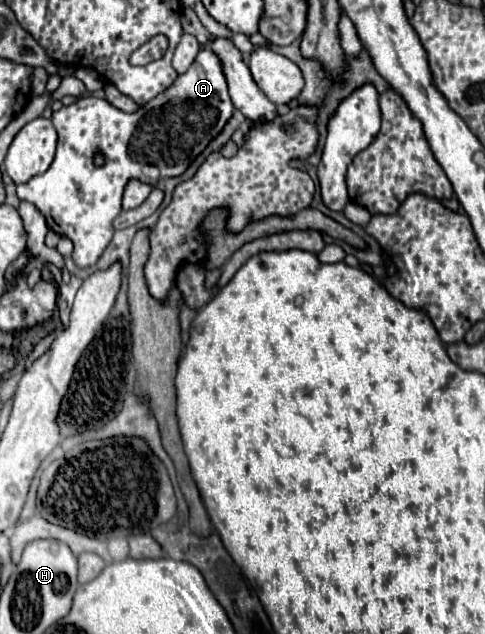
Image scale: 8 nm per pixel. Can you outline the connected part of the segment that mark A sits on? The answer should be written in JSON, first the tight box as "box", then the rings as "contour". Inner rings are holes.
{"box":[18,47,234,267],"contour":[[[204,47],[200,49],[198,57],[186,73],[178,75],[166,91],[138,107],[138,111],[134,113],[124,113],[110,105],[106,99],[98,97],[80,97],[76,103],[54,111],[52,123],[58,131],[56,157],[46,173],[36,175],[30,181],[18,185],[18,197],[22,201],[34,203],[38,211],[46,217],[50,229],[74,241],[72,259],[78,267],[90,267],[98,261],[98,257],[114,235],[112,221],[120,213],[126,183],[130,179],[138,179],[146,185],[156,187],[162,179],[180,177],[206,149],[206,145],[222,133],[232,113],[234,105],[230,103],[230,95],[226,91],[226,75],[222,75],[222,61],[218,59],[218,55],[214,55],[214,51],[210,51],[210,47]],[[96,155],[104,157],[104,165],[94,165]]]}

